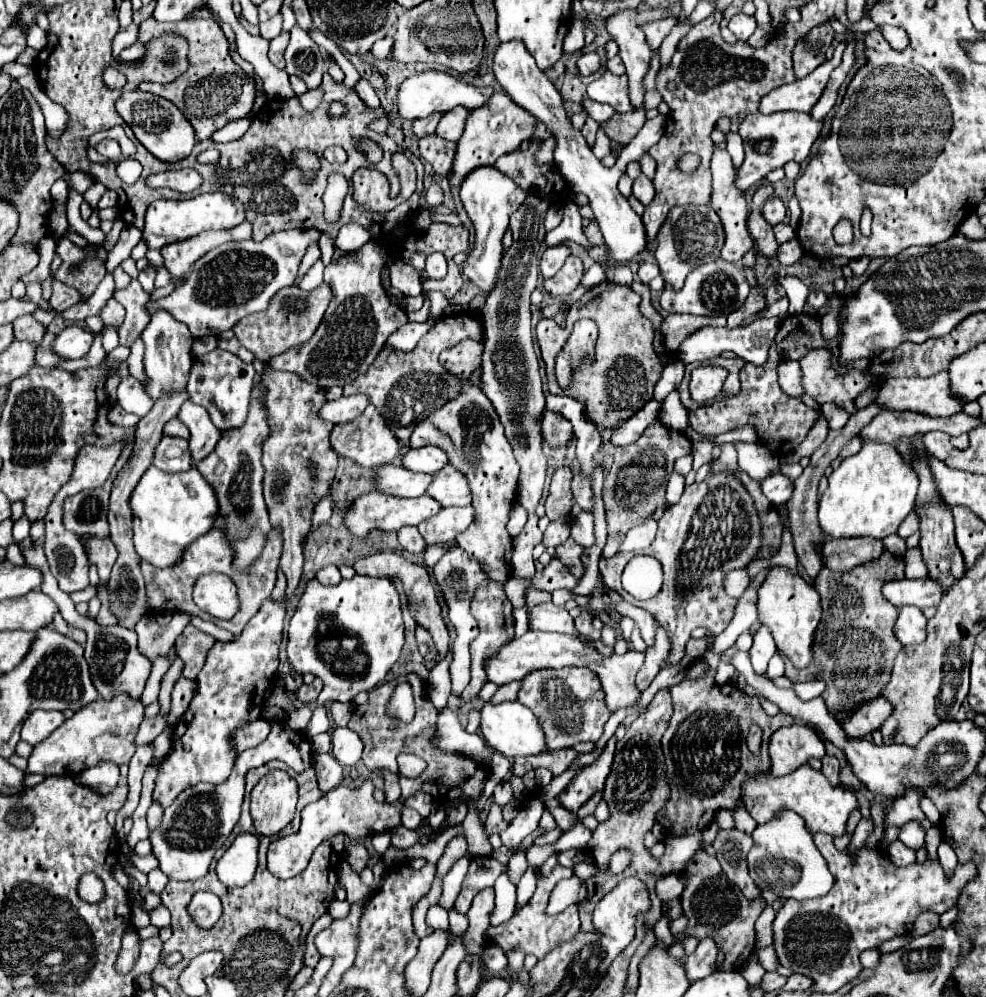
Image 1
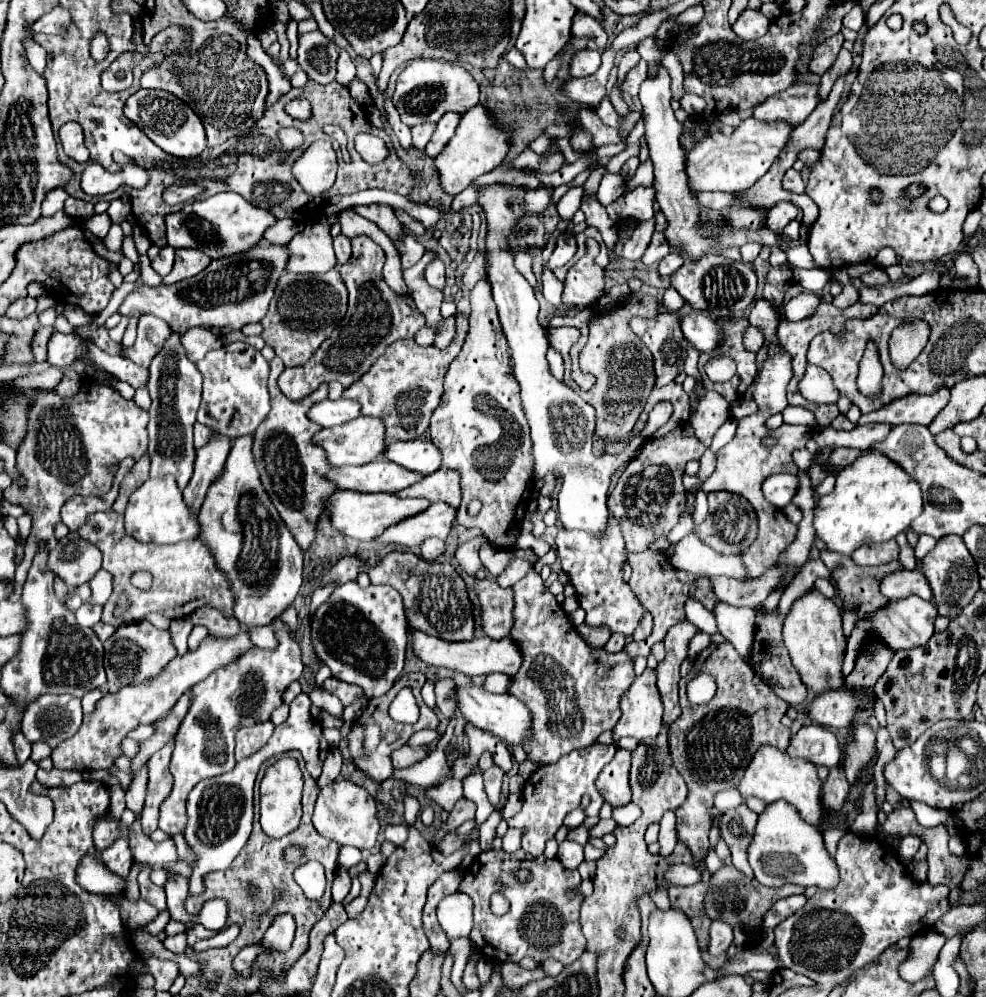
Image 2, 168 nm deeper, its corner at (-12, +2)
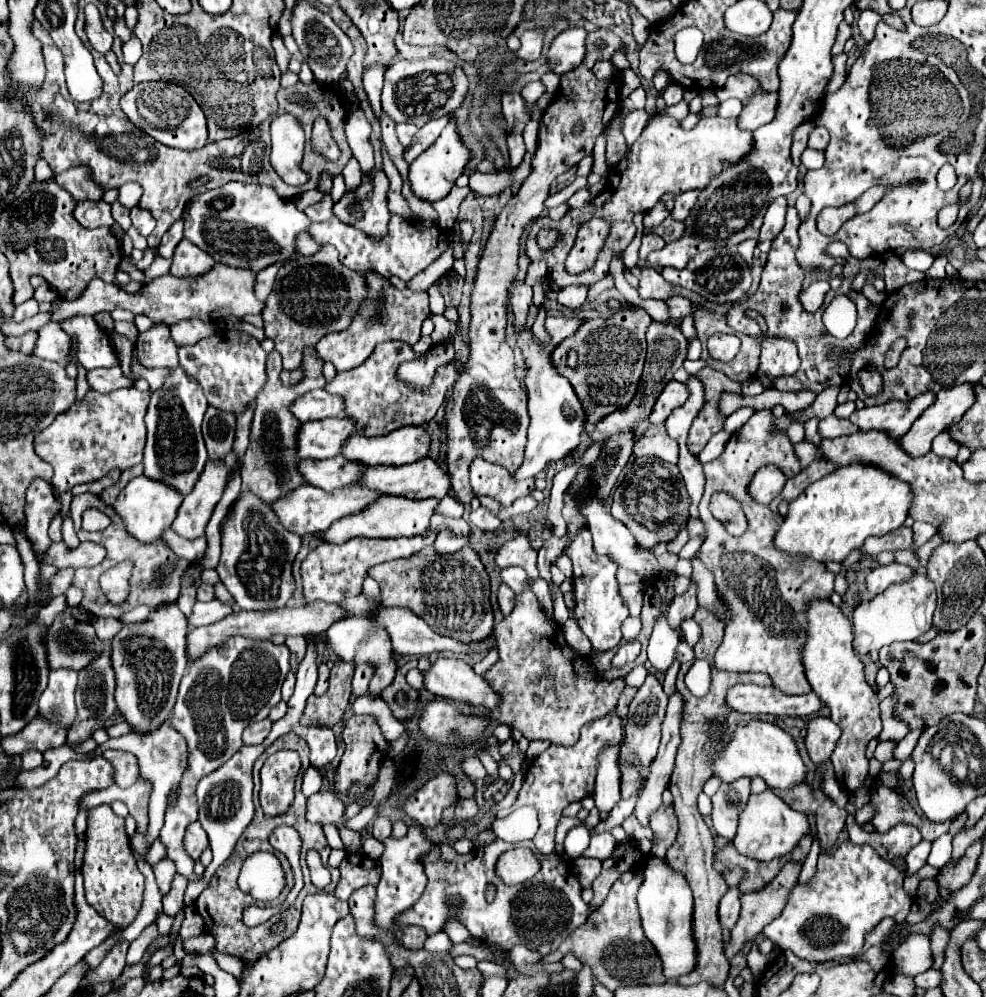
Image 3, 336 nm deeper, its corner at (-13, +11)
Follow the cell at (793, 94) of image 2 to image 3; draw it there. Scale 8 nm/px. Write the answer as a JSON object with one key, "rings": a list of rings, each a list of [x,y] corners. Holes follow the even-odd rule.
{"rings":[[[760,91],[760,93],[752,95],[752,97],[744,103],[742,113],[740,113],[740,117],[738,117],[740,129],[744,129],[744,131],[756,131],[758,127],[770,123],[770,121],[774,119],[776,103],[778,103],[778,93]]]}

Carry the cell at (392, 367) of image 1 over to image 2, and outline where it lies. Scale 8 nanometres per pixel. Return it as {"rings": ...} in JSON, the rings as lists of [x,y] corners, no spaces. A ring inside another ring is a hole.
{"rings":[[[463,316],[455,318],[457,336],[453,336],[447,348],[419,346],[415,340],[397,340],[387,348],[387,352],[373,364],[373,368],[361,376],[353,386],[349,386],[343,396],[361,402],[361,414],[377,416],[387,426],[387,442],[391,440],[417,440],[429,430],[429,418],[441,402],[443,376],[450,363],[460,352],[469,322]]]}

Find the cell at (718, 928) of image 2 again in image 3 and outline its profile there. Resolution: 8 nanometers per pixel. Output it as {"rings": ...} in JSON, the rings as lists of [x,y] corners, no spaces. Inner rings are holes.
{"rings":[[[730,887],[728,893],[722,897],[718,915],[720,915],[722,927],[726,927],[726,929],[734,927],[734,923],[738,921],[738,915],[740,915],[740,891],[738,891],[738,887]]]}

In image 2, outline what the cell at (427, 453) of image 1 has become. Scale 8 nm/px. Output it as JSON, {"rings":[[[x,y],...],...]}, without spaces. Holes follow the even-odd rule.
{"rings":[[[423,438],[389,444],[385,450],[385,458],[421,474],[431,474],[441,468],[439,448],[435,448],[431,440],[423,440]]]}

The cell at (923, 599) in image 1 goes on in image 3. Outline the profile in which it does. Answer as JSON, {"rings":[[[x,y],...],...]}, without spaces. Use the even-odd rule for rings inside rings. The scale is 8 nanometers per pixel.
{"rings":[[[890,563],[890,565],[880,565],[866,575],[866,589],[874,595],[886,591],[892,583],[900,583],[912,577],[912,569],[900,563]]]}

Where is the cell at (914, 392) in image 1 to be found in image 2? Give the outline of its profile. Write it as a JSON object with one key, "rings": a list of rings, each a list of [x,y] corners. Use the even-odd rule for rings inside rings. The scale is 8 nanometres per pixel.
{"rings":[[[941,388],[939,392],[929,396],[927,394],[903,396],[899,400],[893,400],[893,404],[885,404],[879,410],[863,414],[859,418],[859,424],[885,422],[891,426],[897,426],[897,424],[929,426],[933,418],[947,406],[947,400],[949,400],[949,388]]]}

